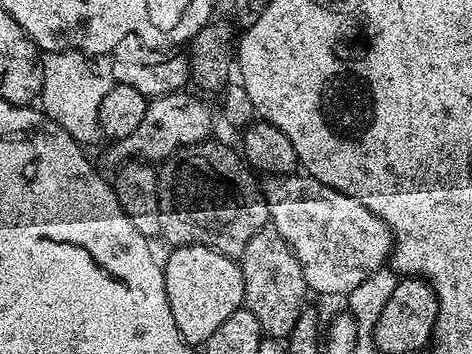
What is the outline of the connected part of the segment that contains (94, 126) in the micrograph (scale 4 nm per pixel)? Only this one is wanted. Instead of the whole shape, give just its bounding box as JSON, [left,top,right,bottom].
[39,51,115,145]

